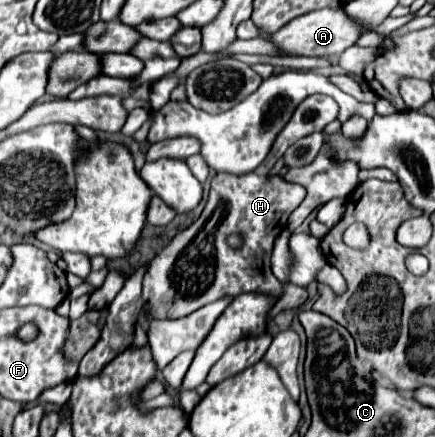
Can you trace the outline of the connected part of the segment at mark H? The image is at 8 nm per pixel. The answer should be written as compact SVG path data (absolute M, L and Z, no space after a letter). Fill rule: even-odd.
M310 95L306 97L298 109L294 111L290 123L278 135L274 143L274 151L270 151L270 159L258 167L258 171L252 171L250 175L216 175L212 179L212 193L208 197L208 203L202 211L202 215L184 231L180 231L164 249L162 253L148 265L148 271L142 281L142 301L144 301L144 311L150 313L154 319L180 319L190 315L192 311L224 297L224 295L240 295L246 291L260 291L260 293L270 293L274 297L280 297L282 293L282 283L272 275L270 271L270 253L274 247L274 239L286 229L286 219L288 215L302 203L306 197L306 189L302 185L290 183L278 175L270 175L274 163L284 155L284 151L296 143L300 137L306 137L314 131L322 131L328 123L332 123L338 115L338 103L328 97L328 95ZM230 235L242 235L242 245L232 247L228 243Z

